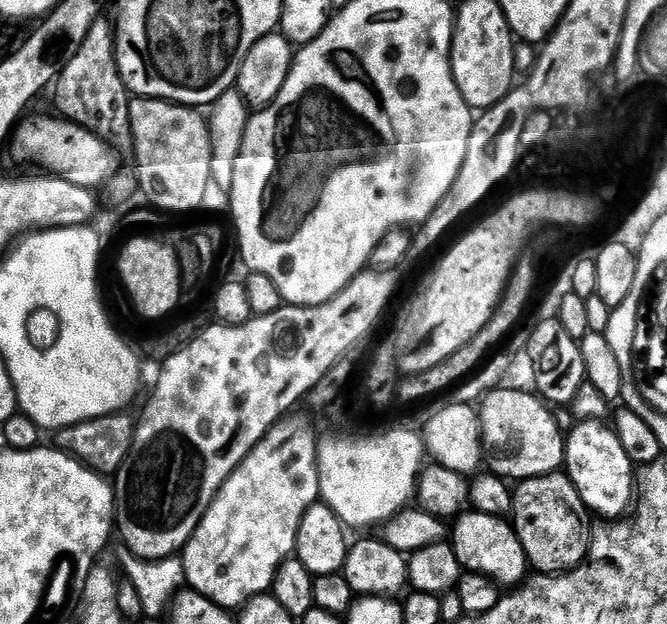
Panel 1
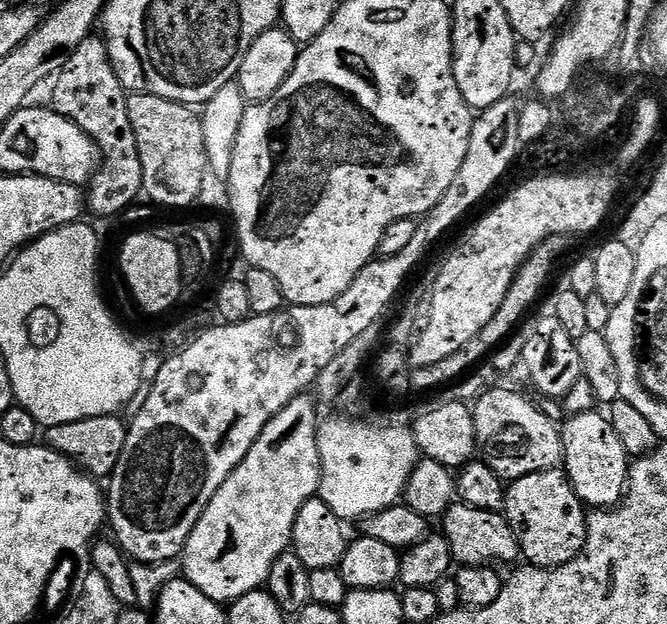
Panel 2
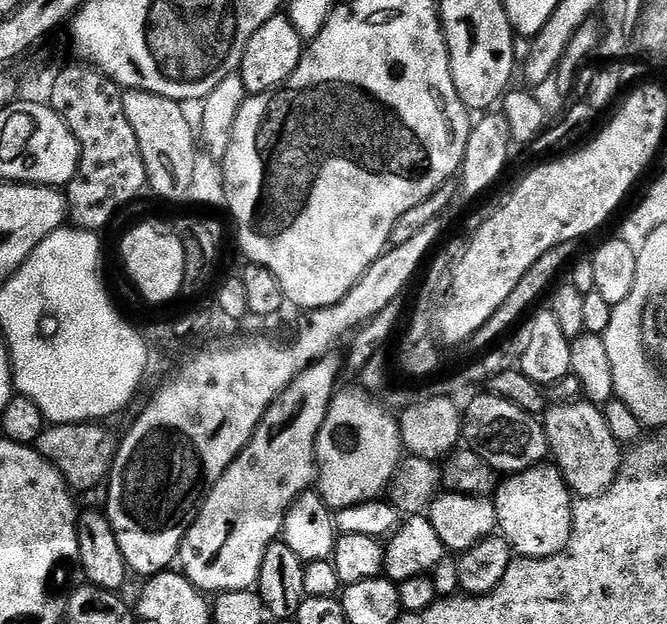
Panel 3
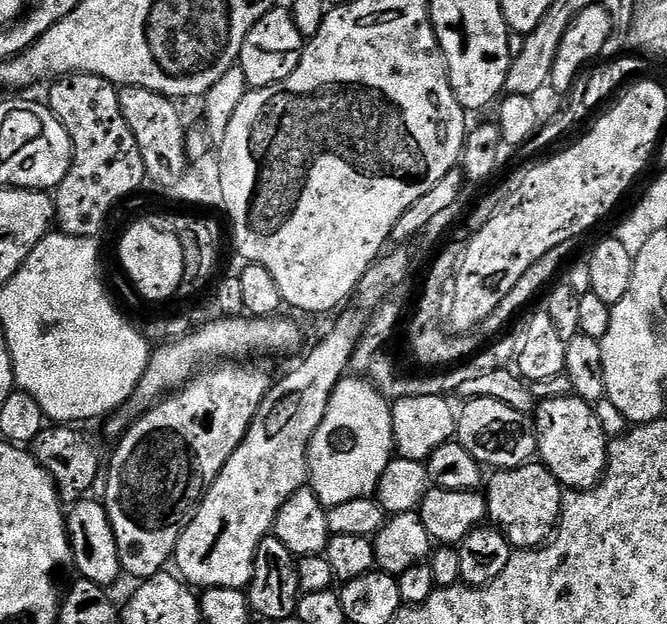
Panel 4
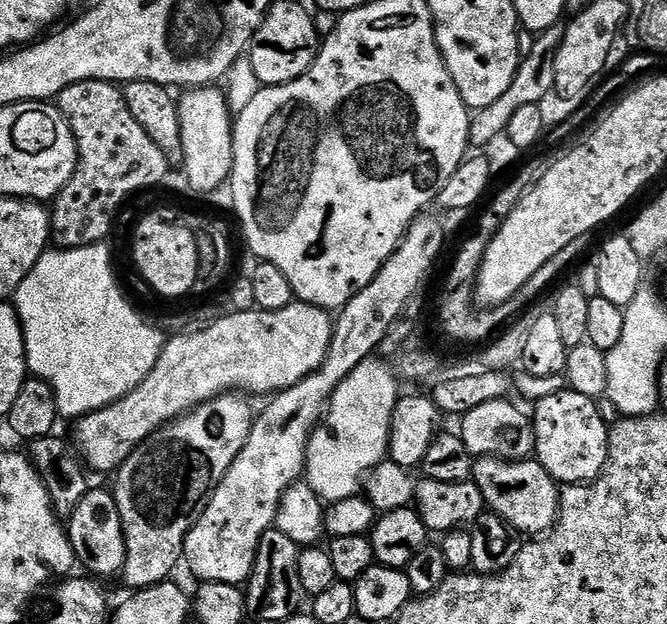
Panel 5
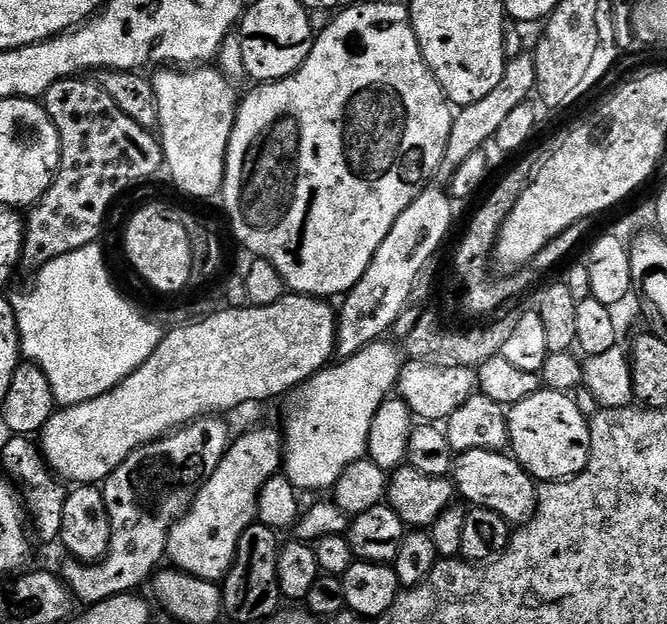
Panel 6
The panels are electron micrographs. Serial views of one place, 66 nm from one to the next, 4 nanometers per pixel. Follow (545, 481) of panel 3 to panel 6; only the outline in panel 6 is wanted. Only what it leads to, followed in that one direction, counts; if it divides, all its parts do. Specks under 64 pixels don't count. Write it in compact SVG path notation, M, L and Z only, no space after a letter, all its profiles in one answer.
M479 448L459 453L452 461L450 479L457 493L469 500L469 505L494 510L494 514L506 521L527 521L535 511L537 481L507 451Z

